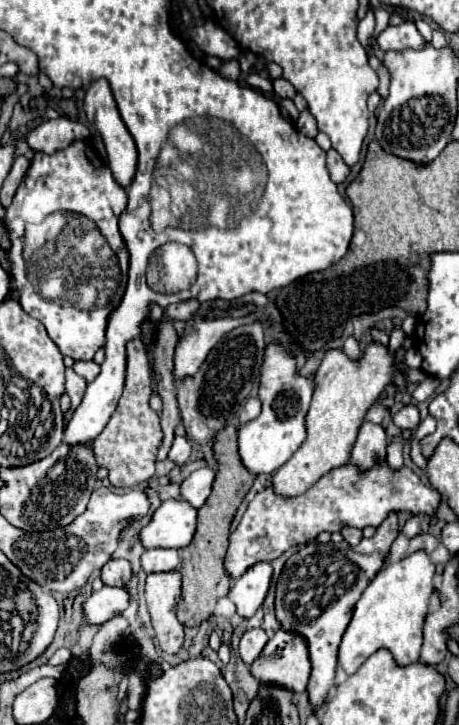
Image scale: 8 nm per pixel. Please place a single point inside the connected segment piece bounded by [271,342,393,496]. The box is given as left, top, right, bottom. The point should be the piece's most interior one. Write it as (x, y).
(345, 389)

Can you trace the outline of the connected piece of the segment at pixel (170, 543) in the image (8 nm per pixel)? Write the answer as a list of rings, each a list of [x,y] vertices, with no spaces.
[[[183,498],[165,500],[141,530],[145,548],[185,548],[191,544],[197,528],[197,508]]]

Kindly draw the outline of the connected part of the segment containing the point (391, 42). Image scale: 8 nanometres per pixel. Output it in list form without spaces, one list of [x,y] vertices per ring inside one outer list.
[[[411,20],[401,22],[399,26],[387,26],[379,36],[377,44],[381,50],[405,50],[405,48],[423,48],[425,40],[417,32]]]

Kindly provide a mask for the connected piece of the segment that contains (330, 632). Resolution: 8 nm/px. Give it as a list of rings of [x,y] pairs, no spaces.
[[[391,512],[383,524],[377,528],[375,536],[365,538],[365,552],[357,552],[346,541],[340,543],[340,549],[333,552],[333,562],[327,566],[327,574],[319,576],[313,588],[305,588],[295,594],[275,594],[275,612],[277,620],[285,630],[295,630],[303,634],[309,642],[309,660],[313,664],[311,678],[309,678],[309,702],[315,708],[321,708],[329,690],[335,686],[335,670],[337,670],[337,652],[343,638],[343,632],[353,616],[353,606],[371,582],[371,578],[383,566],[385,556],[393,540],[399,534],[397,514]]]

